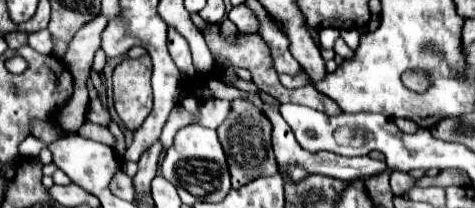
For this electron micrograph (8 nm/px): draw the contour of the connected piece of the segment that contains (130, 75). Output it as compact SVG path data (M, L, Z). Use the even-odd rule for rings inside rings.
M143 54L135 60L123 58L115 70L113 70L113 98L115 98L115 110L119 114L119 120L127 130L137 130L143 120L149 116L153 106L153 94L151 94L151 56Z

